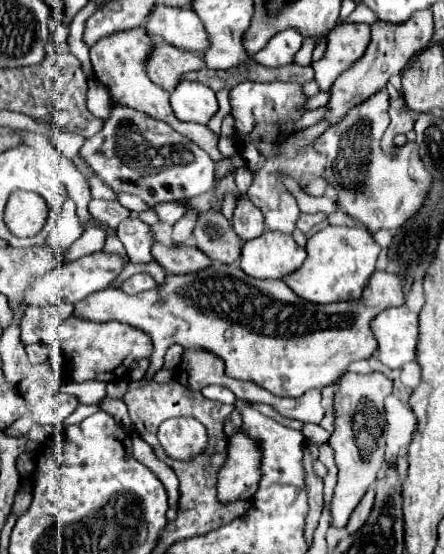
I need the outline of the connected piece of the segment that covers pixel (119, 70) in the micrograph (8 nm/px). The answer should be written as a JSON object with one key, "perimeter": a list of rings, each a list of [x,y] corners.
{"perimeter":[[[135,27],[135,29],[129,29],[129,31],[121,31],[121,33],[113,33],[109,37],[103,37],[101,41],[97,41],[91,47],[91,65],[93,65],[93,71],[95,71],[95,79],[101,81],[109,89],[113,101],[129,105],[131,109],[141,109],[143,113],[149,113],[151,117],[165,121],[167,125],[171,125],[181,135],[187,135],[191,141],[197,141],[197,145],[201,145],[201,149],[205,149],[213,161],[225,159],[217,149],[219,137],[215,133],[211,133],[205,125],[179,121],[175,117],[171,105],[169,105],[169,93],[165,93],[165,89],[155,85],[147,77],[145,63],[147,63],[151,51],[153,51],[153,39],[145,33],[143,27]]]}

